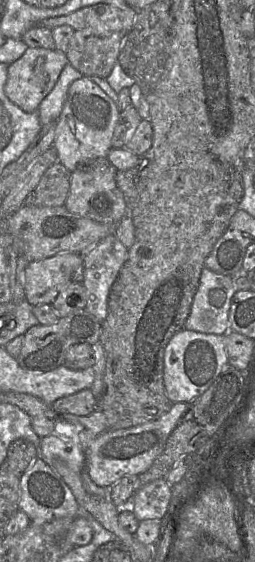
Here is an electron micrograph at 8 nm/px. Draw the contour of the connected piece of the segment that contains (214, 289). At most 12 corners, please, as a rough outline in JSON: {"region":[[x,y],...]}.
{"region":[[204,267],[184,329],[226,335],[234,277]]}

